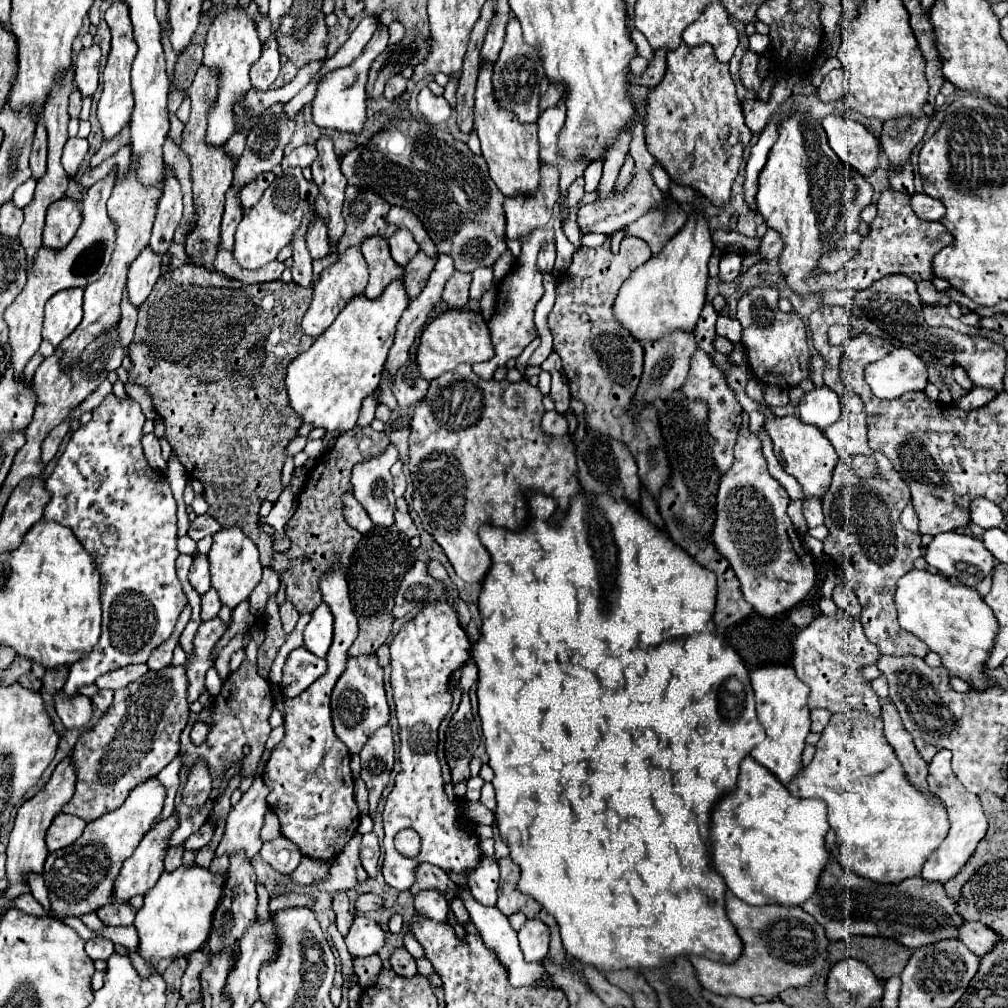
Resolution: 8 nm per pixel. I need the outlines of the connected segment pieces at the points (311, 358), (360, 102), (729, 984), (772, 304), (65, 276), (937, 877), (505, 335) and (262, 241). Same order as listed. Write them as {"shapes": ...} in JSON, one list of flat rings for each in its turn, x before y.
{"shapes":[[[402,279,392,281,376,299,356,295,348,301,334,323,312,343,312,347,290,363,286,375,290,407,304,421,312,421,316,427,324,427,332,433,350,431,356,425,364,397,374,393,380,383,380,371,388,349,392,347,396,325,408,303,410,297]],[[378,25,376,33,372,39,366,43,364,51,360,57,356,57,348,67,340,67,332,73,326,73,316,87,316,95,310,101,312,107,312,119,318,127,324,129,338,129,338,131,350,131,350,133,360,133,366,121,366,77,370,63,386,49,388,45,388,27]],[[726,891,726,915,736,927,736,933,744,945,740,959,736,959,736,963,724,965,702,957,688,957,696,969,700,985,712,993,736,995,742,999,750,999,754,995,776,999,784,989,804,987,822,967,828,965,828,937,824,927,800,907,752,907]],[[756,285,740,297,736,317,742,323,742,345,754,377,768,385,794,387,810,377,808,333,798,313,782,313,778,309,778,299,780,295,776,287]],[[116,169,106,179,96,181,90,189,86,189,86,195,82,199,84,205,84,219,76,233,76,237,64,247,64,249,48,249,40,247,34,263,28,271,28,283,22,289,22,293,12,301,12,305,6,309,4,319,10,327,10,345,12,345,12,365,16,371,16,377,22,375,28,359,38,351,38,345,42,341,42,319,44,319,44,303,58,291,70,289,70,287,84,287,92,281,98,281,106,273,106,267,110,263,112,249,116,247,116,223,108,217,106,201,114,189,116,183]],[[940,749,934,759,930,761,928,767,928,785,930,791,942,799,942,803,948,809,948,821,950,821,950,831,946,835,946,839,942,841,942,845,928,857,928,861,922,867,922,879,924,881,932,881,932,883,946,883,948,879,952,879,962,867,964,863,972,857,976,845,982,841,982,837,986,835,988,829,988,819,982,811,980,799,972,793,968,793,964,789,964,785,958,781,958,777,952,773,950,769,950,757,952,753,948,749]],[[536,229,536,233,532,233,532,237,528,237,528,241,522,241,522,253,516,257,514,271,508,273,496,287,496,291,498,291,496,309,494,309,492,319,488,321,488,329,492,333,492,343,494,343,496,355,486,363,472,365,474,373,480,375,482,379,492,379,492,375,498,367,506,365,506,361,510,361,510,359,520,357,524,347,536,337,534,307,544,293,542,273,536,269,536,255,540,251,542,241,554,241,554,231,552,229]],[[286,169,280,177,276,177,270,187,264,191,262,199,250,207,236,229,236,243,232,249,232,255,236,257,236,263,244,269,260,269,262,265,276,259,282,247,288,245,292,239,294,229,300,225,302,217,308,213,308,209,314,209,318,187,312,181,306,181,302,177,302,169]]]}

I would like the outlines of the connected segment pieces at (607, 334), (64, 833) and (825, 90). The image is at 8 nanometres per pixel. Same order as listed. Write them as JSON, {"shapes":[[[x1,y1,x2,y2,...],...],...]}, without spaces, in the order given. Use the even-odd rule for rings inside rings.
{"shapes":[[[610,235,598,249,576,249,570,267,558,277,556,303,548,315,548,329,554,337,554,351,562,359,570,395,572,399,582,401,586,407,584,415,588,427,626,443,636,459,642,485,654,499,658,499,660,487,670,477,658,413,654,405,648,405,632,415,632,401,642,375,644,349,612,317,612,305,620,285,630,277,632,269,640,267,650,257,652,253,648,243,630,235,622,237,618,255,614,255,610,249]],[[60,813,54,817,48,833,46,833,46,847,48,851,58,851,62,847,68,847,72,845,80,835,82,835,82,829,84,829,84,821,76,815,66,815,66,813]],[[832,69,824,83,818,87,818,95,822,101,838,101,848,89,848,73,846,69]]]}

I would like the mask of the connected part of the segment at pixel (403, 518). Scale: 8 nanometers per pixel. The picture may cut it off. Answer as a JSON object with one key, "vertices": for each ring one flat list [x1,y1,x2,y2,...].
{"vertices":[[400,497,396,499,396,511,394,511,394,519,396,519,396,527,406,535,406,537,416,537,418,535,418,529,408,513,408,505,406,501]]}

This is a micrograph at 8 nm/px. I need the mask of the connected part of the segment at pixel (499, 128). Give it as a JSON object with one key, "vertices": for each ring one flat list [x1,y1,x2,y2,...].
{"vertices":[[484,61,478,73,476,93,474,93,474,129,482,143,482,157,488,161,488,173,496,187,504,195,532,193,538,189,540,181,540,159,538,159,538,125,520,123,514,113,500,109,496,105,492,89,492,63]]}

